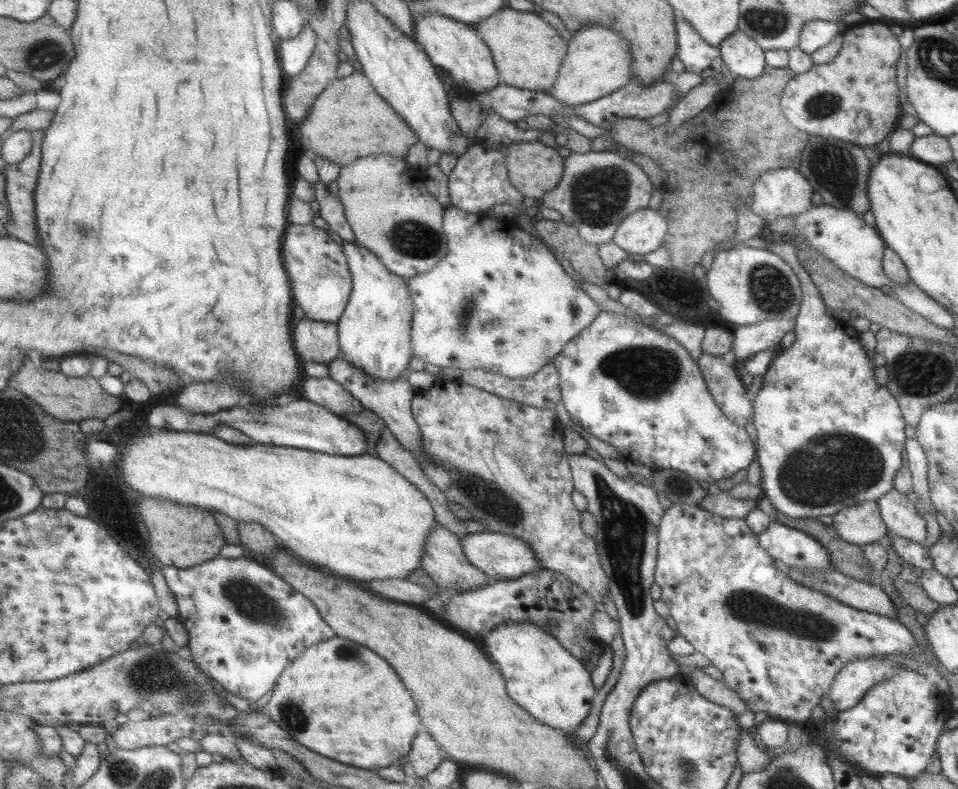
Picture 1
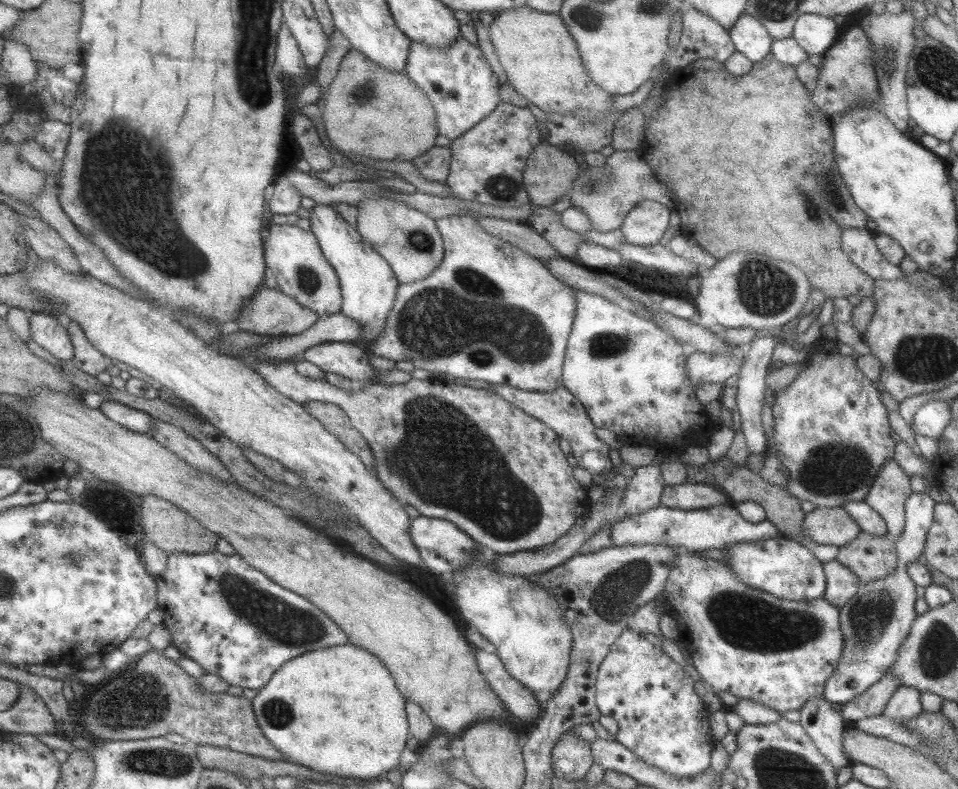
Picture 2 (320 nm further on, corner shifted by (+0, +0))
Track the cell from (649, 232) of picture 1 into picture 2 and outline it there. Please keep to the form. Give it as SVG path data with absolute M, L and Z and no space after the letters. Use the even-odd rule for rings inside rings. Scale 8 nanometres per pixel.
M639 202L625 215L619 228L625 242L637 246L657 244L669 222L669 212L659 202Z

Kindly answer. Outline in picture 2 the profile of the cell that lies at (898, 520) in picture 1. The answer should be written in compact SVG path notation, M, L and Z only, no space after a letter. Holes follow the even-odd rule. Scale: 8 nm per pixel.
M892 458L879 467L863 500L885 521L886 536L899 540L904 527L905 499L912 493L909 477Z

